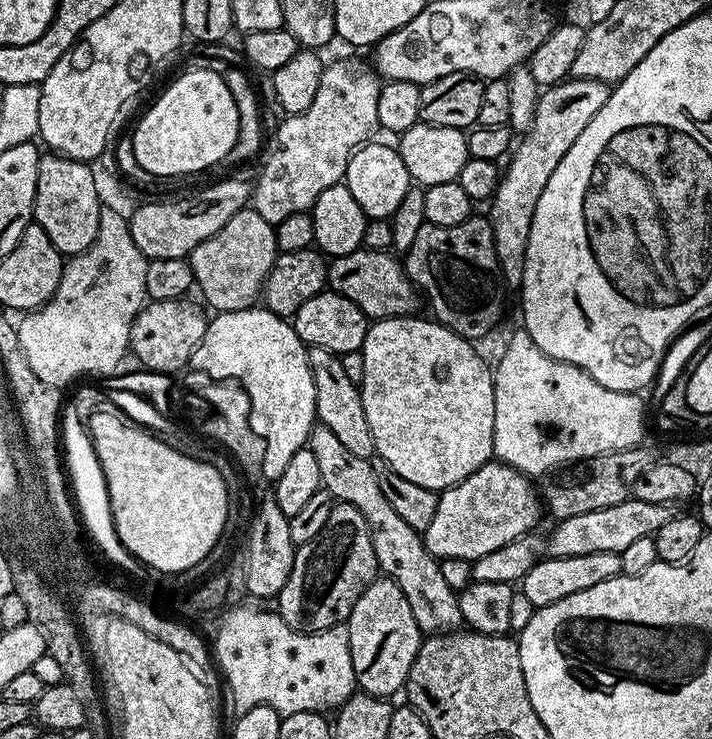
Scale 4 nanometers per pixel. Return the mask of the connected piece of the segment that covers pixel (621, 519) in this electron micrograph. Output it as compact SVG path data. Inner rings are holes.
M629 498L609 509L590 510L589 513L574 514L565 520L555 521L552 533L546 536L546 552L554 558L574 558L574 554L602 554L603 552L621 552L638 538L655 536L674 514L671 504L642 502Z

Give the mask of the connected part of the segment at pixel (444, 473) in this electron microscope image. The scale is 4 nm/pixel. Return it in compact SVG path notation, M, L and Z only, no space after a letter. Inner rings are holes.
M420 314L406 316L387 316L385 320L378 320L368 325L368 333L364 339L364 377L358 385L362 398L362 410L366 410L366 422L370 422L370 434L376 443L376 451L379 459L384 460L402 478L410 478L410 482L418 482L418 486L443 490L462 482L474 470L478 470L489 460L493 459L494 453L494 379L493 369L482 357L476 353L477 345L471 340L466 340L454 330L450 330L445 324L437 324L435 319L423 320Z

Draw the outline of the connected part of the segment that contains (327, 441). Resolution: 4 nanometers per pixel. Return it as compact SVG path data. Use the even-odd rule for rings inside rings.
M319 422L313 424L306 446L318 461L323 491L329 492L341 504L349 504L354 506L354 510L362 510L362 518L366 518L366 526L374 542L377 569L387 579L393 580L398 590L402 590L402 594L406 594L406 602L410 602L410 611L413 612L414 622L418 622L421 633L443 634L457 631L464 624L460 597L442 579L440 561L426 550L423 535L416 532L414 526L407 524L382 495L378 478L374 478L372 460L350 454L345 444L326 425Z

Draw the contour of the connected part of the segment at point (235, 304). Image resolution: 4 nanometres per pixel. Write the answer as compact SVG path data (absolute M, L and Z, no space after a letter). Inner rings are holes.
M246 206L206 242L194 246L187 262L192 267L195 287L204 295L203 303L213 313L237 312L251 308L261 299L264 283L278 255L276 230L255 208Z

